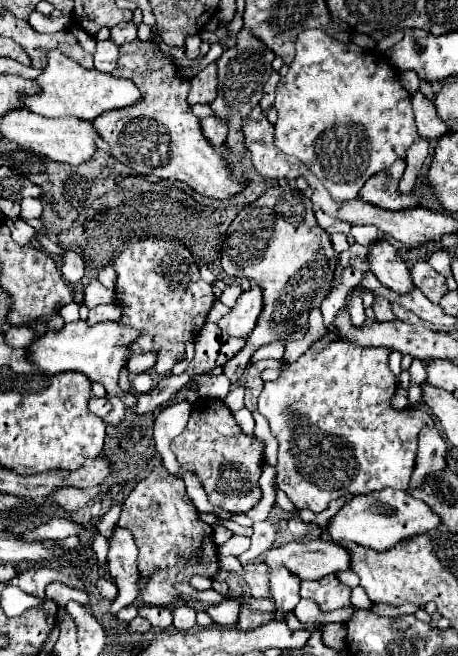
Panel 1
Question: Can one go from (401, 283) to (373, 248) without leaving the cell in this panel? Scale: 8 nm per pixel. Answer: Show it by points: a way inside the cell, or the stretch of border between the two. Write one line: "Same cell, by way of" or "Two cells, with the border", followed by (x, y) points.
Same cell, by way of (388, 266)

